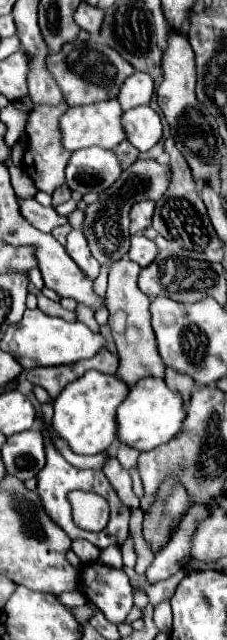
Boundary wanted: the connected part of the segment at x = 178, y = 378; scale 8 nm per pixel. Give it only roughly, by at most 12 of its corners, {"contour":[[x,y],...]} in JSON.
{"contour":[[167,367],[165,383],[189,405],[193,381]]}

